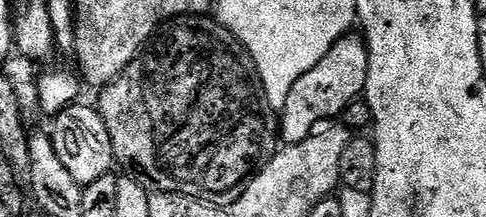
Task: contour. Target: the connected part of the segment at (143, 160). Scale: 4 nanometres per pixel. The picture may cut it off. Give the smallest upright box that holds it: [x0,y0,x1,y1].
[97,16,277,201]

